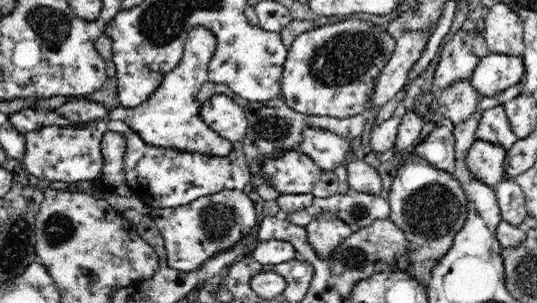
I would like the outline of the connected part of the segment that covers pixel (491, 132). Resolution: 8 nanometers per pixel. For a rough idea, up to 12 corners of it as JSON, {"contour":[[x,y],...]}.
{"contour":[[502,105],[482,112],[475,139],[508,150],[519,140]]}

